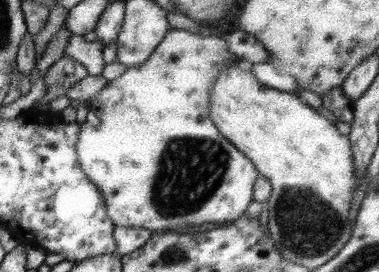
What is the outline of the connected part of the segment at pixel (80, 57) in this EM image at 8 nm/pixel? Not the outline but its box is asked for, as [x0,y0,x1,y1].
[63,34,105,77]

